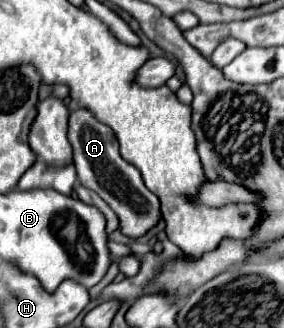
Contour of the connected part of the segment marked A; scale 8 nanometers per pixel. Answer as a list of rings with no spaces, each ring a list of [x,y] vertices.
[[[77,108],[69,114],[67,138],[73,148],[73,164],[77,170],[77,180],[81,182],[81,186],[97,192],[113,208],[113,212],[119,216],[121,232],[127,238],[133,240],[141,238],[159,224],[161,220],[159,198],[149,188],[145,188],[139,170],[121,158],[119,142],[111,132],[111,128],[99,122],[91,110]]]

